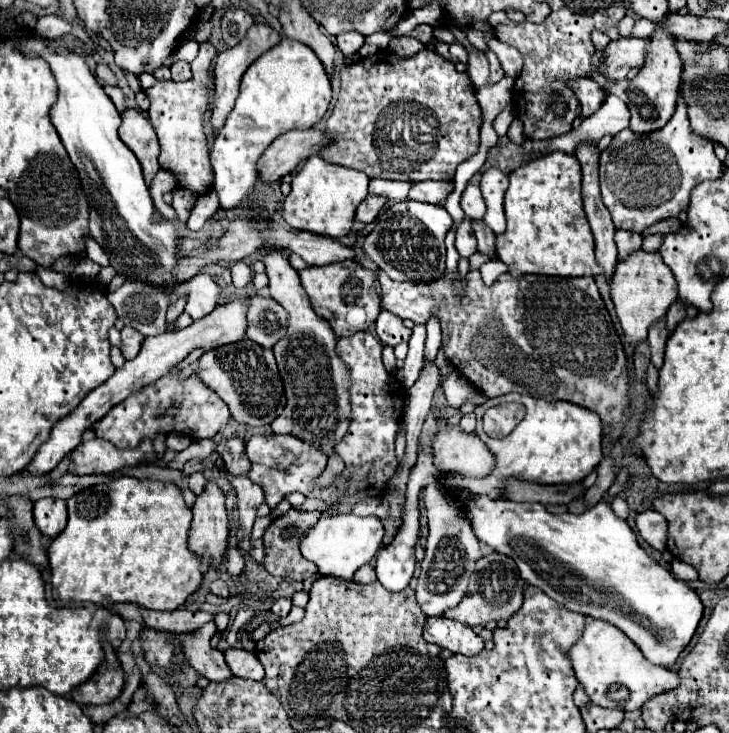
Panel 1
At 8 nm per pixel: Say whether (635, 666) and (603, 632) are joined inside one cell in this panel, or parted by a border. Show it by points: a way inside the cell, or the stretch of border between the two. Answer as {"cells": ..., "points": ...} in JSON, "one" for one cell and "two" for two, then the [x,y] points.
{"cells":"one","points":[[615,652]]}

